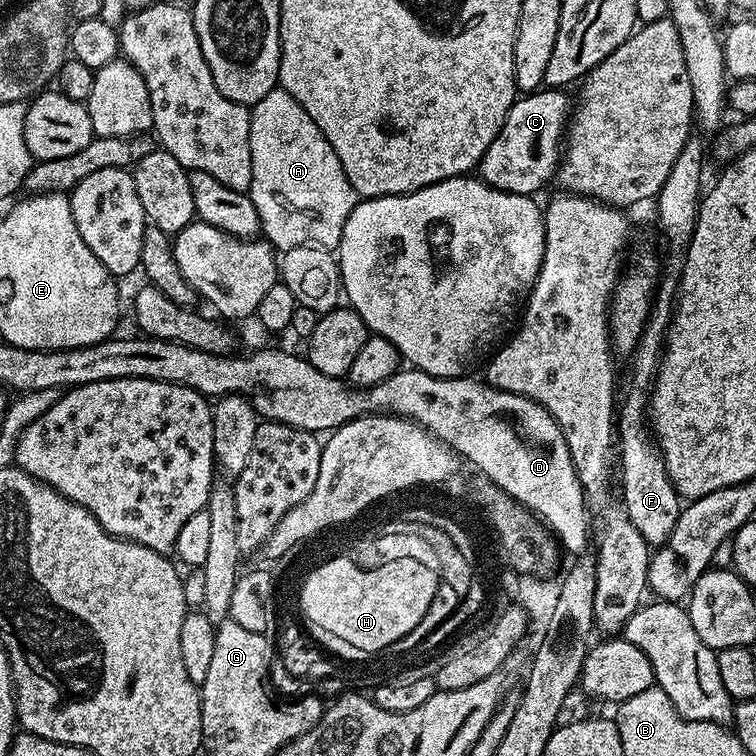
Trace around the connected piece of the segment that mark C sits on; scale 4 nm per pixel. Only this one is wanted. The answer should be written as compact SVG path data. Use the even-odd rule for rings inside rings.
M545 87L517 98L506 114L506 122L479 162L479 179L503 192L535 197L536 191L547 180L551 181L560 167L562 141L570 123L570 100L568 104L566 93Z

